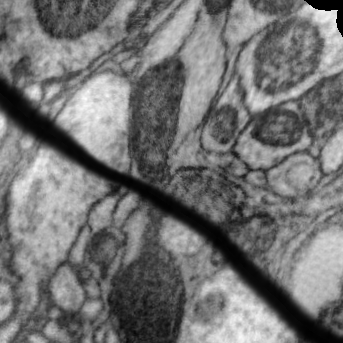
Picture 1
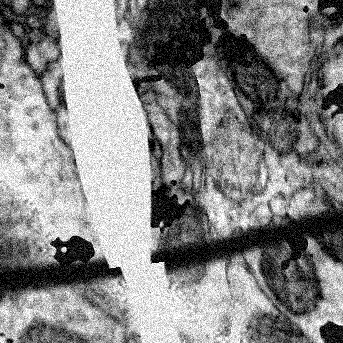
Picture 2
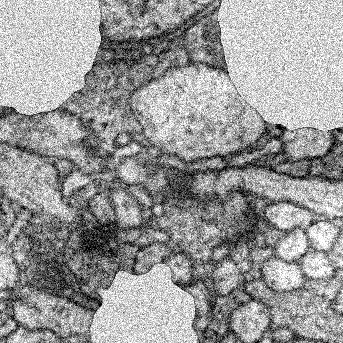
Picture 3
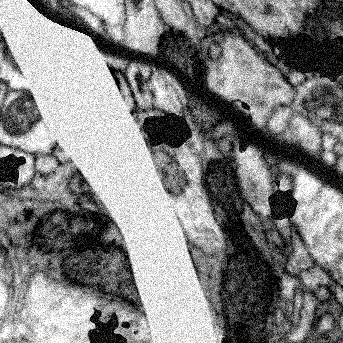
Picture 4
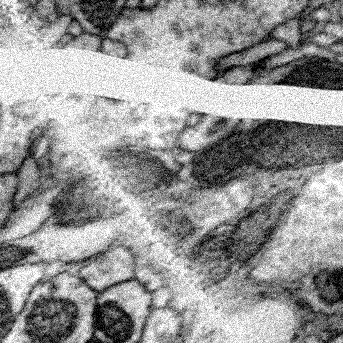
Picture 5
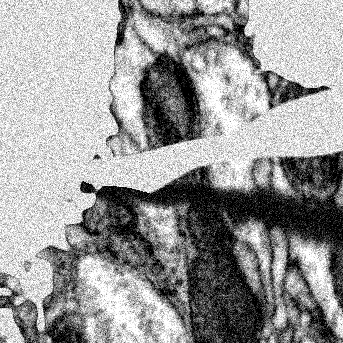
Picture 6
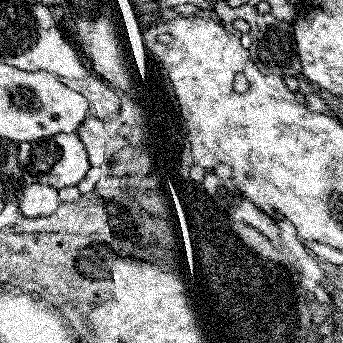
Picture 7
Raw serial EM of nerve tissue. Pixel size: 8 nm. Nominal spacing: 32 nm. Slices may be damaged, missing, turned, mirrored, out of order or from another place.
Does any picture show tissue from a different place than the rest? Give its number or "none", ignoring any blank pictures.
3

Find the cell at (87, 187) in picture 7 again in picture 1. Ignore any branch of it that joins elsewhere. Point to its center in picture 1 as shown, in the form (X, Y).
(232, 165)

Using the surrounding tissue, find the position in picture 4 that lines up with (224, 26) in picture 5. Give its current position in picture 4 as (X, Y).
(320, 193)

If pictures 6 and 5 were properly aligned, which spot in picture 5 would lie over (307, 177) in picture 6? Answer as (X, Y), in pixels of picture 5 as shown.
(108, 1)

